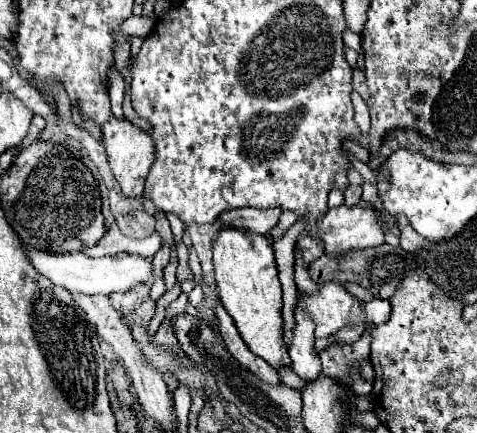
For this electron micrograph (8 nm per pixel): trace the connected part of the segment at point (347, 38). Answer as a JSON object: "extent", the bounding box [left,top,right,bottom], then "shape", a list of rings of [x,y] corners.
{"extent":[343,30,362,53],"shape":[[[346,30],[343,33],[343,41],[347,47],[355,50],[358,53],[362,53],[361,35],[357,35],[352,31]]]}

